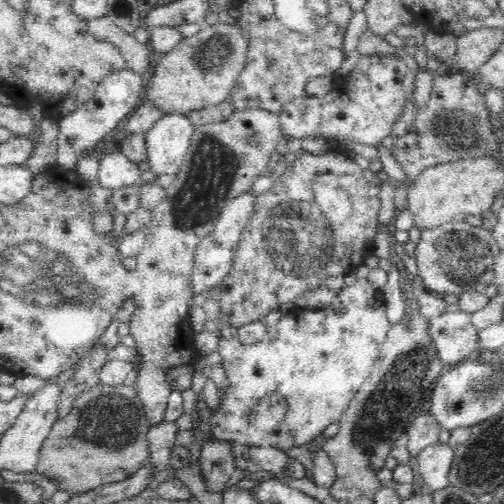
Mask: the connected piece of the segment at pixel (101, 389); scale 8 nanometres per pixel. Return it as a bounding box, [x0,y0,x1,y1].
[35,384,151,495]

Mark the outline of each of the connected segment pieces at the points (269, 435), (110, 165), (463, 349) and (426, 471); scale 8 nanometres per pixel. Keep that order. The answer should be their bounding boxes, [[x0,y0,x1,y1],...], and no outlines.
[[207,279,391,450],[99,151,144,190],[429,311,479,366],[417,439,454,491]]

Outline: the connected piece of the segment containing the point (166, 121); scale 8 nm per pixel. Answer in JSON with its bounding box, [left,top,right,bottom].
[147,115,196,174]

